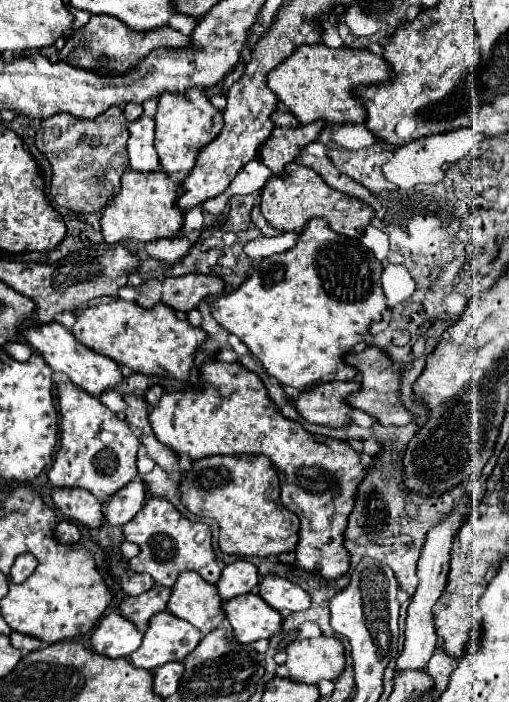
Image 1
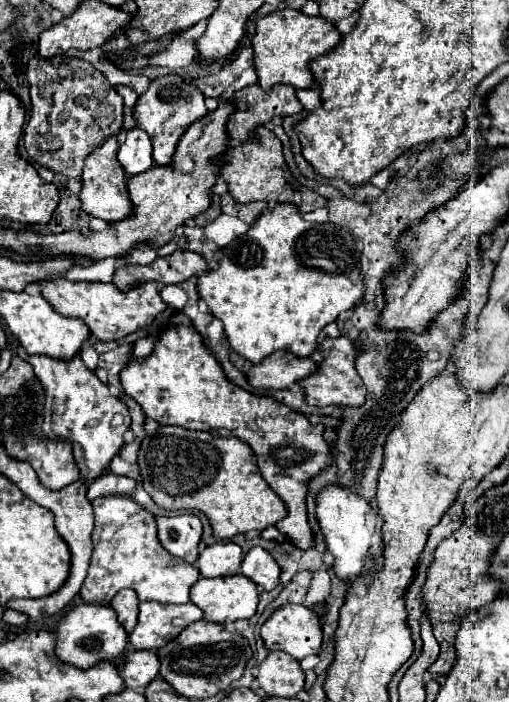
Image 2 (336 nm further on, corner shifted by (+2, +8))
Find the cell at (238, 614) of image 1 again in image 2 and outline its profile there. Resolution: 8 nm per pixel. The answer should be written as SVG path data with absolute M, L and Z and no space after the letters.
M241 574L225 578L199 578L191 588L191 602L197 604L209 622L227 624L251 618L257 612L257 586Z

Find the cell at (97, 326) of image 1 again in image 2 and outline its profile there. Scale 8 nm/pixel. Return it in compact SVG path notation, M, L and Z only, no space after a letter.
M55 278L49 282L41 282L41 294L61 316L83 320L89 326L91 334L103 342L121 340L127 334L151 326L155 316L167 308L159 296L157 282L145 282L127 292L119 292L115 284L69 282L65 278Z

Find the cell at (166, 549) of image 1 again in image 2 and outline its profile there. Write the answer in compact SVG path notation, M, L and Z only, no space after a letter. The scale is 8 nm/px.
M193 514L181 516L157 516L157 536L161 546L175 558L195 564L199 558L199 540L203 534L201 520Z

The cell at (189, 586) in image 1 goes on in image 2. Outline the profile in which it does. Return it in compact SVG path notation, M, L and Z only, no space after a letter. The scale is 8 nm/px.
M109 496L91 502L95 510L93 558L81 596L91 604L109 604L123 588L133 588L141 602L187 604L189 590L199 580L199 568L169 556L155 536L155 516L133 502L129 496Z

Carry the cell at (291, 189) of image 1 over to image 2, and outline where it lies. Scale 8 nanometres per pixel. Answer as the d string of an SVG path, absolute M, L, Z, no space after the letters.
M259 128L259 142L251 140L245 142L241 146L231 148L225 158L227 164L221 168L221 176L225 178L225 182L229 184L229 192L231 196L241 202L241 204L249 204L249 202L269 202L269 204L277 204L277 202L293 202L299 206L301 212L313 212L317 208L325 208L327 206L327 198L323 198L321 194L317 194L315 190L309 190L305 186L301 186L289 172L285 160L283 160L283 144L281 140L267 128Z

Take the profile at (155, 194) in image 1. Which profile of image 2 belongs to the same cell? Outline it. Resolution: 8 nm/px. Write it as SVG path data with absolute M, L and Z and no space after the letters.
M113 138L113 140L107 140L101 148L97 148L97 152L91 152L85 160L85 168L81 176L81 182L83 182L83 190L79 194L81 208L89 216L101 218L107 222L119 222L133 214L133 202L127 192L127 174L117 160L117 148L119 148L119 142L117 138Z

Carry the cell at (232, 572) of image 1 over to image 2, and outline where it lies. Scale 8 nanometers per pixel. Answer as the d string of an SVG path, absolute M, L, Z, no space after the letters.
M213 544L207 546L197 560L197 568L203 578L221 578L221 576L235 576L241 570L243 550L233 544Z

